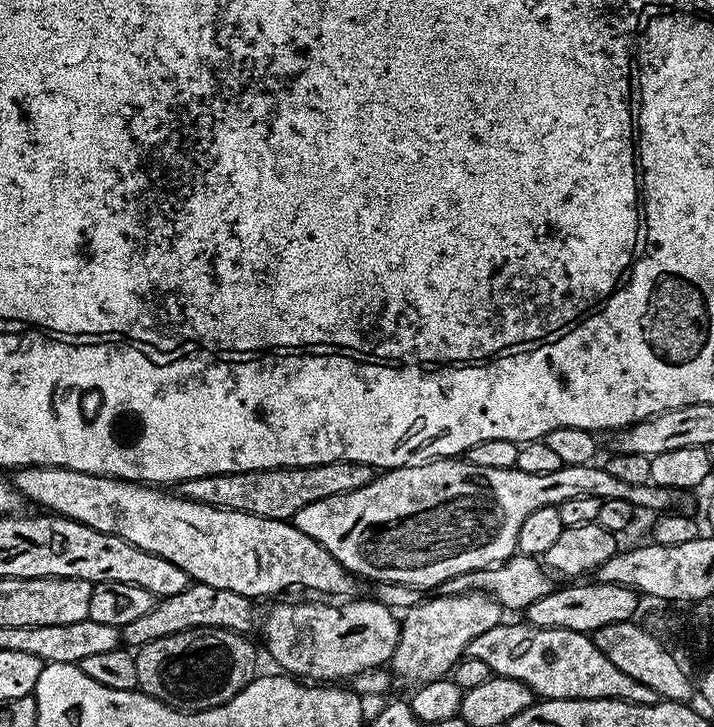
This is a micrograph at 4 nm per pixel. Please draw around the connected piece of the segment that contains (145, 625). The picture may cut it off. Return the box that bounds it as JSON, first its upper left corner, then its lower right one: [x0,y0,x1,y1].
[122,582,252,650]

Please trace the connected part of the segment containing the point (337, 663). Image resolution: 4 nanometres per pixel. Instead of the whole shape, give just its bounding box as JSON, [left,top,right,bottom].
[264,598,400,681]

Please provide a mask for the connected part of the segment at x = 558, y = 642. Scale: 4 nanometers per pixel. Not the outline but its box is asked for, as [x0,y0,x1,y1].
[467,622,658,704]

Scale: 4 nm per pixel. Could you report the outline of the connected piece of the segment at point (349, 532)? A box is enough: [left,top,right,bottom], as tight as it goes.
[290,458,681,590]

